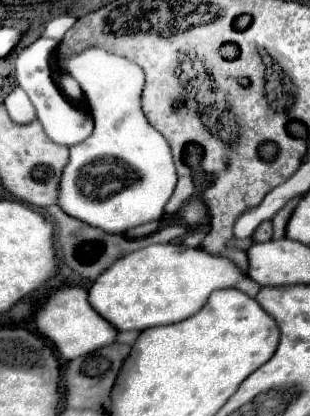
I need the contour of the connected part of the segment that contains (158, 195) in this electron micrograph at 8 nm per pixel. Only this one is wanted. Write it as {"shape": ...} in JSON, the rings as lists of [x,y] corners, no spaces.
{"shape":[[[99,47],[59,59],[59,67],[81,85],[95,117],[93,135],[69,149],[71,157],[59,185],[61,209],[107,233],[125,233],[131,227],[159,219],[175,189],[177,171],[167,139],[143,115],[143,69]]]}

